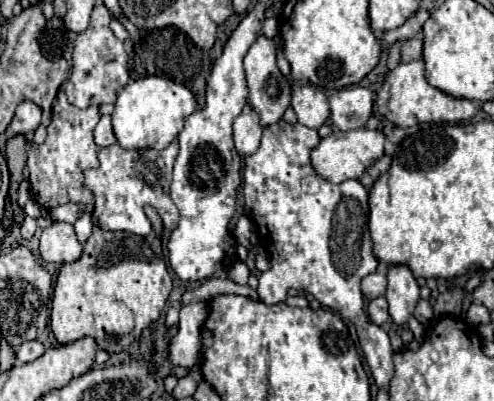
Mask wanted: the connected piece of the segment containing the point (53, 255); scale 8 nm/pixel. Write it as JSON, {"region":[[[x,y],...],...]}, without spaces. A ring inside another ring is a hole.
{"region":[[[54,221],[40,235],[40,257],[48,263],[72,263],[80,259],[82,245],[76,239],[74,225]]]}

